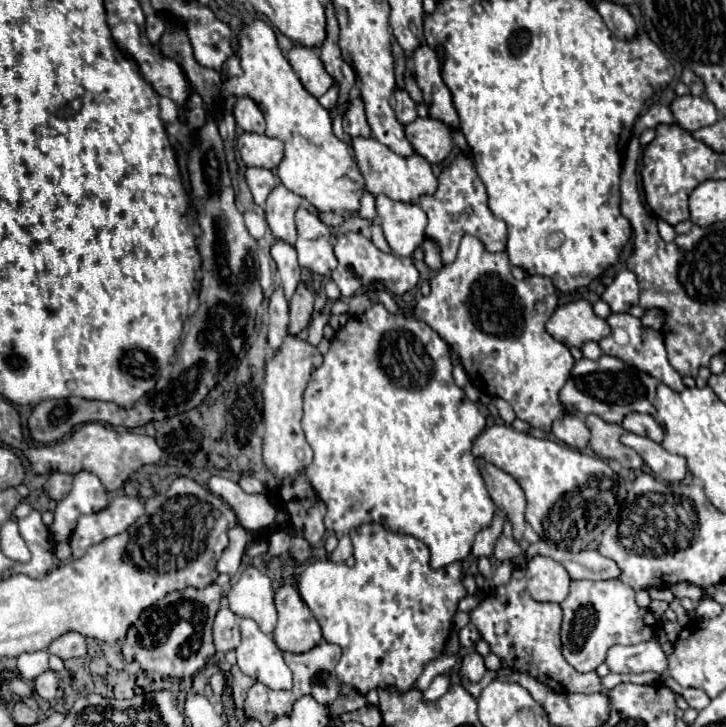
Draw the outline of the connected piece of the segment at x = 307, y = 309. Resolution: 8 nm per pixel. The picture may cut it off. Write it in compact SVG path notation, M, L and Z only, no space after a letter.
M301 282L289 302L287 334L291 334L291 336L301 334L303 328L307 328L307 324L311 320L311 312L313 312L313 292L309 290L309 286L305 282Z

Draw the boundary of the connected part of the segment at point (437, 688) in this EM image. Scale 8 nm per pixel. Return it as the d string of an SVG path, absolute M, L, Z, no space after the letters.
M437 676L431 682L431 686L423 692L423 700L425 702L435 702L435 700L439 700L447 692L447 688L449 688L449 678L447 676Z

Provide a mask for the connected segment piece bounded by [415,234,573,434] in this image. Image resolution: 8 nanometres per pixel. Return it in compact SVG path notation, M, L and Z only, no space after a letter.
M467 234L461 240L455 262L445 264L431 278L431 294L417 300L415 316L427 322L433 330L437 330L437 334L451 346L451 350L457 352L473 386L489 396L499 396L507 400L519 420L549 434L553 420L565 414L565 408L559 402L559 390L563 388L573 368L573 356L569 348L553 340L545 330L545 320L553 314L555 308L557 292L549 278L529 276L523 280L515 280L511 276L509 258L505 252L491 254L475 236Z

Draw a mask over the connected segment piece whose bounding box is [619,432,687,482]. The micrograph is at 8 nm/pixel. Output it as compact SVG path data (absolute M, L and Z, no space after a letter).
M625 432L619 440L621 444L633 448L657 478L665 482L681 482L685 478L687 460L683 456L671 454L647 436L637 436L633 432Z

